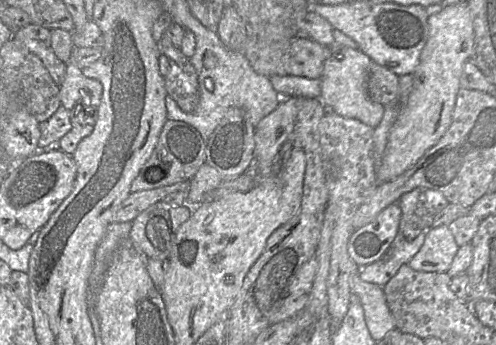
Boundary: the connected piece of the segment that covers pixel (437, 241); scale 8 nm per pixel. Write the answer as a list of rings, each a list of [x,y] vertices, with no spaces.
[[[448,226],[432,227],[425,232],[422,247],[408,265],[419,272],[445,273],[458,249],[459,246]]]

